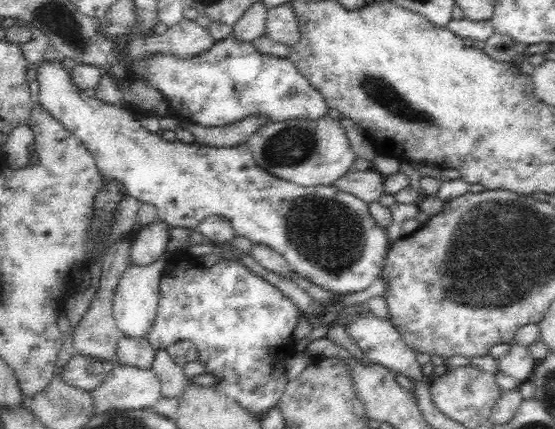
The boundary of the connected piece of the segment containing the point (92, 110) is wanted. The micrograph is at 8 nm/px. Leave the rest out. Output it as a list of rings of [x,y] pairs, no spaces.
[[[46,57],[38,63],[36,71],[39,84],[36,101],[89,149],[101,176],[123,182],[128,196],[155,206],[158,219],[172,228],[195,230],[211,216],[229,220],[234,236],[244,236],[253,244],[267,244],[268,248],[284,258],[293,272],[321,286],[323,290],[342,295],[361,292],[381,276],[389,248],[388,236],[385,228],[377,225],[371,217],[368,204],[357,196],[337,189],[334,184],[305,188],[281,180],[255,163],[246,142],[234,147],[217,148],[195,142],[183,143],[179,139],[167,141],[140,125],[131,110],[87,97],[69,77],[69,71],[61,67],[59,57]]]

